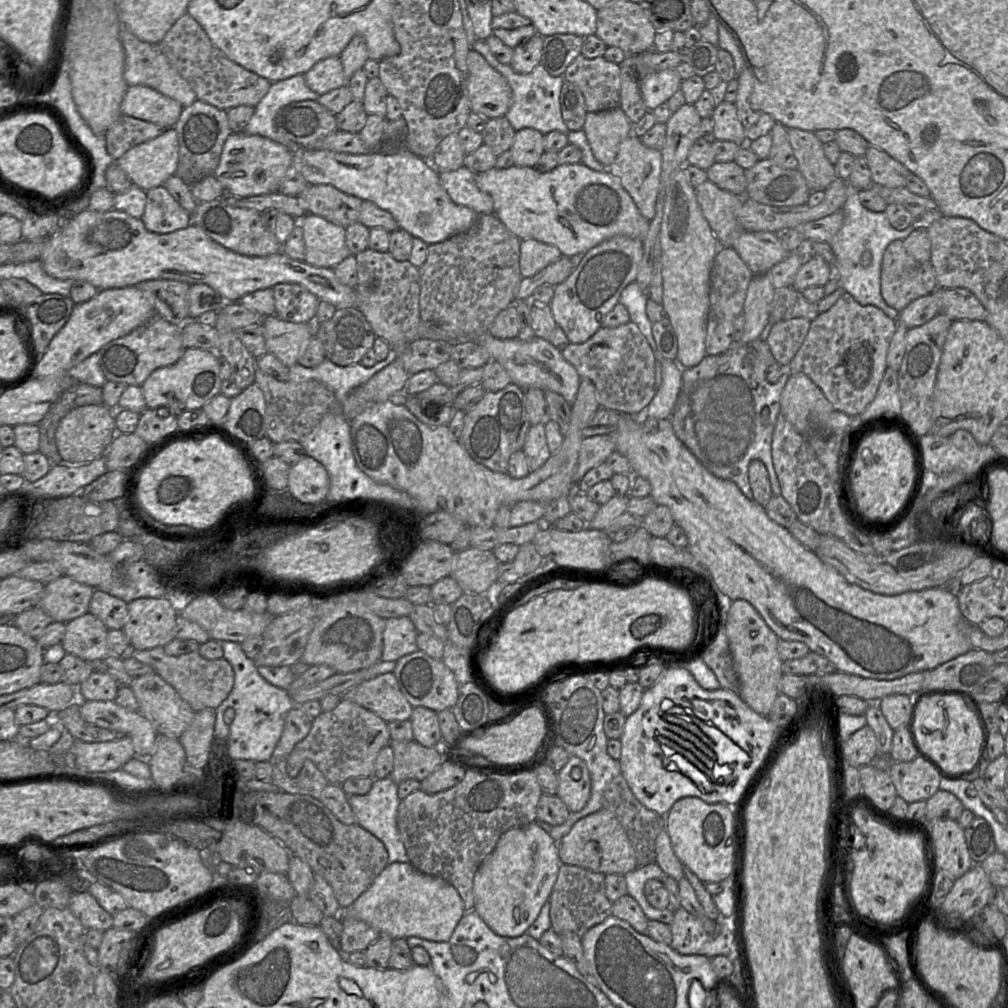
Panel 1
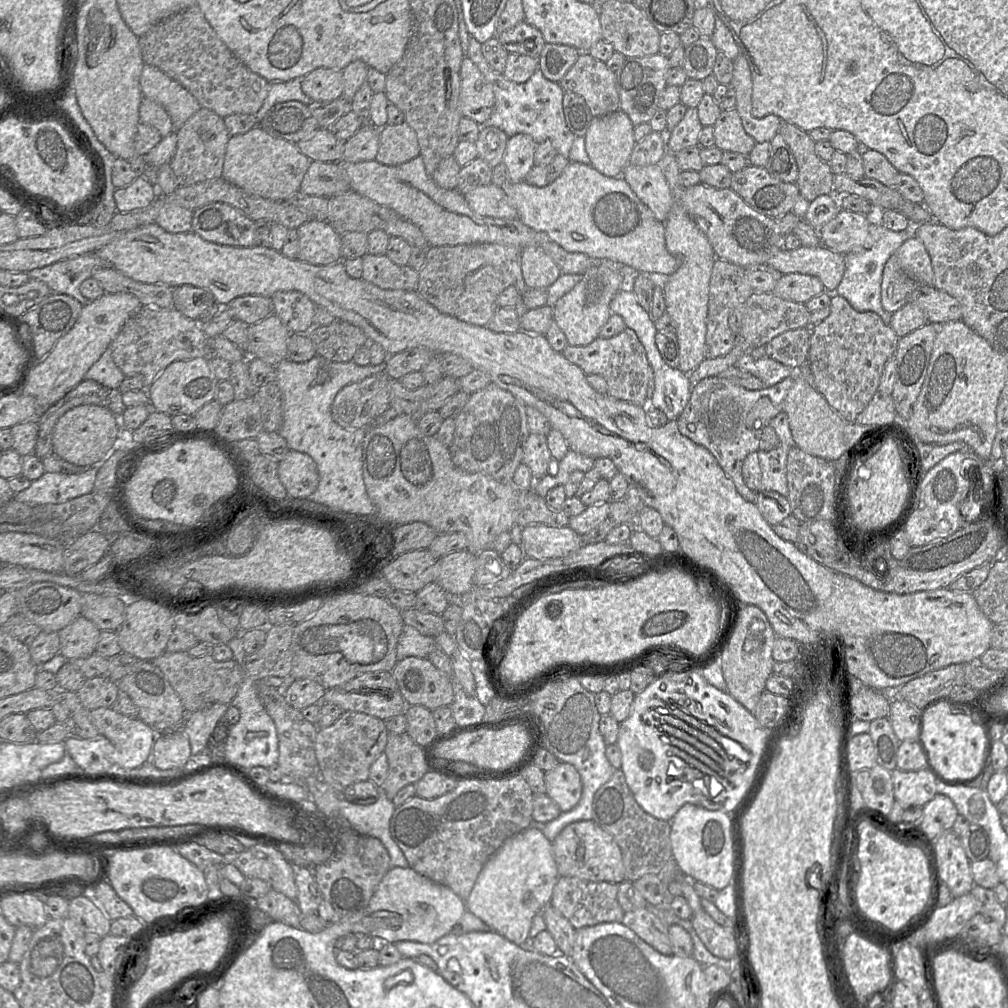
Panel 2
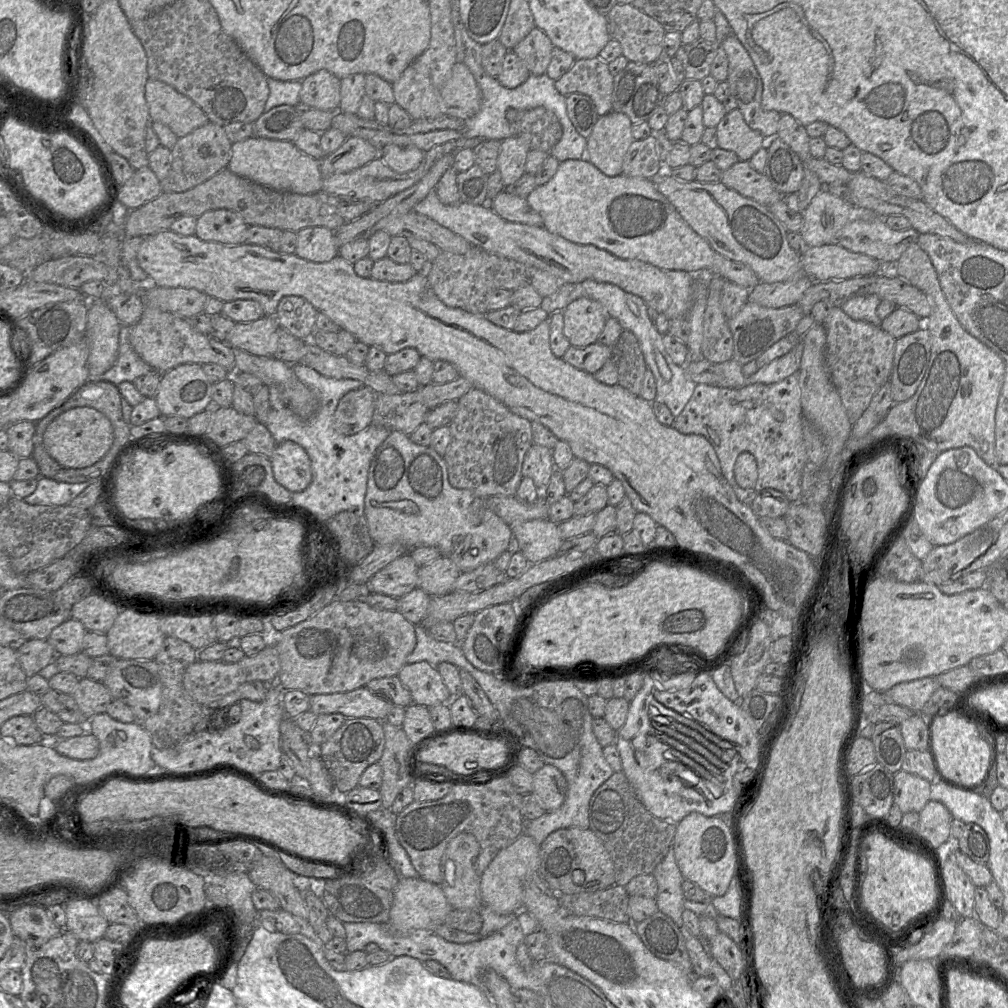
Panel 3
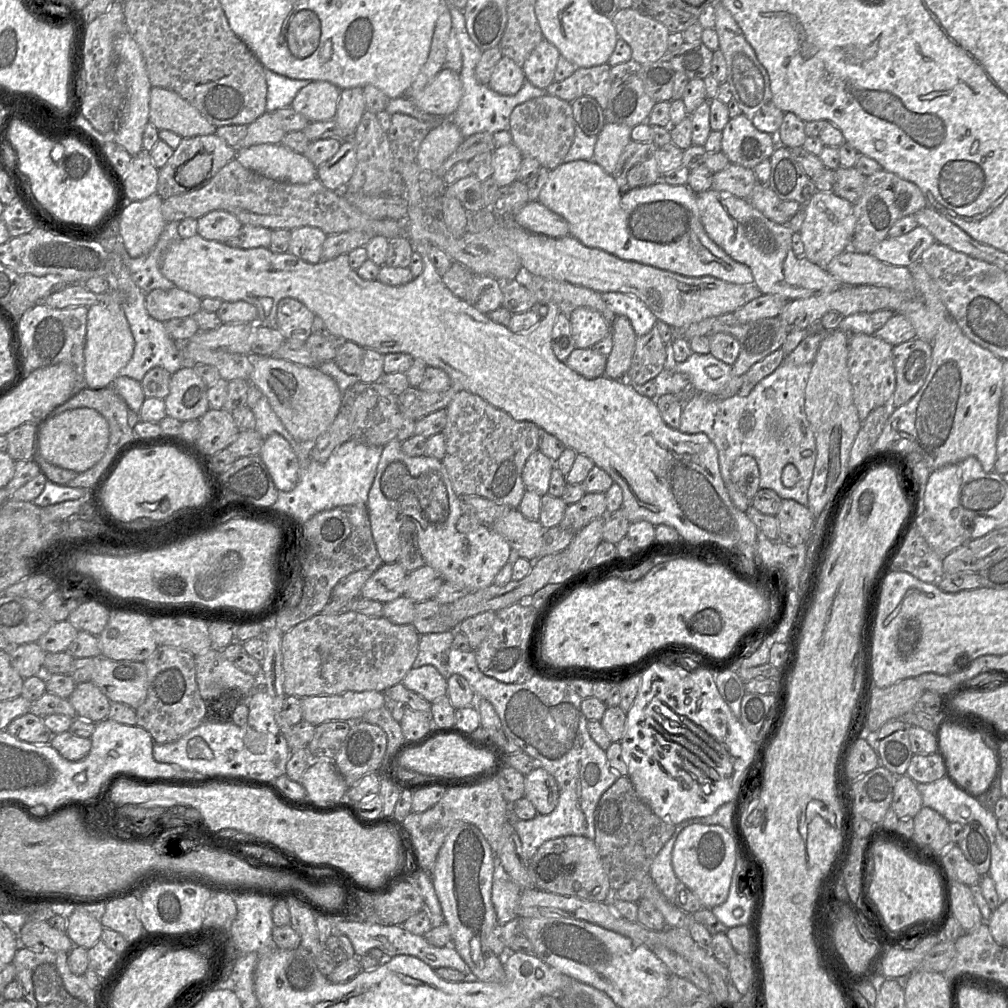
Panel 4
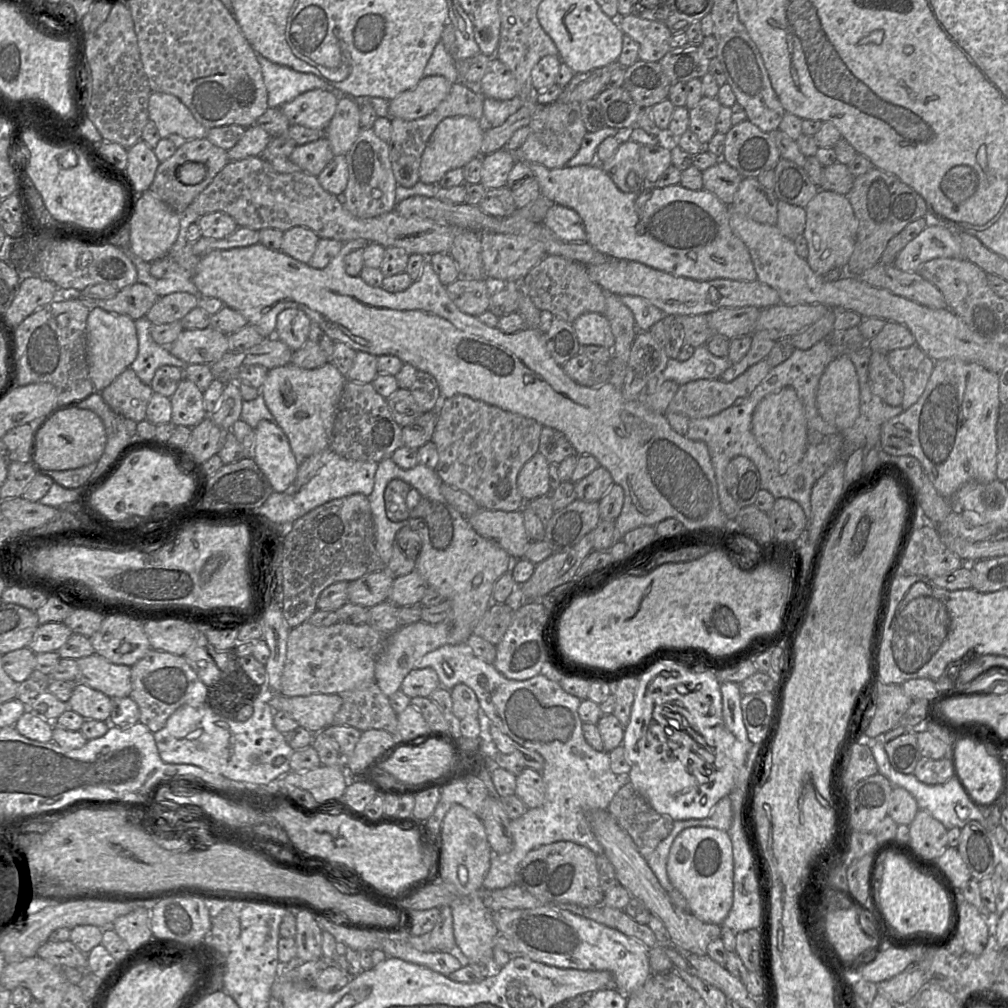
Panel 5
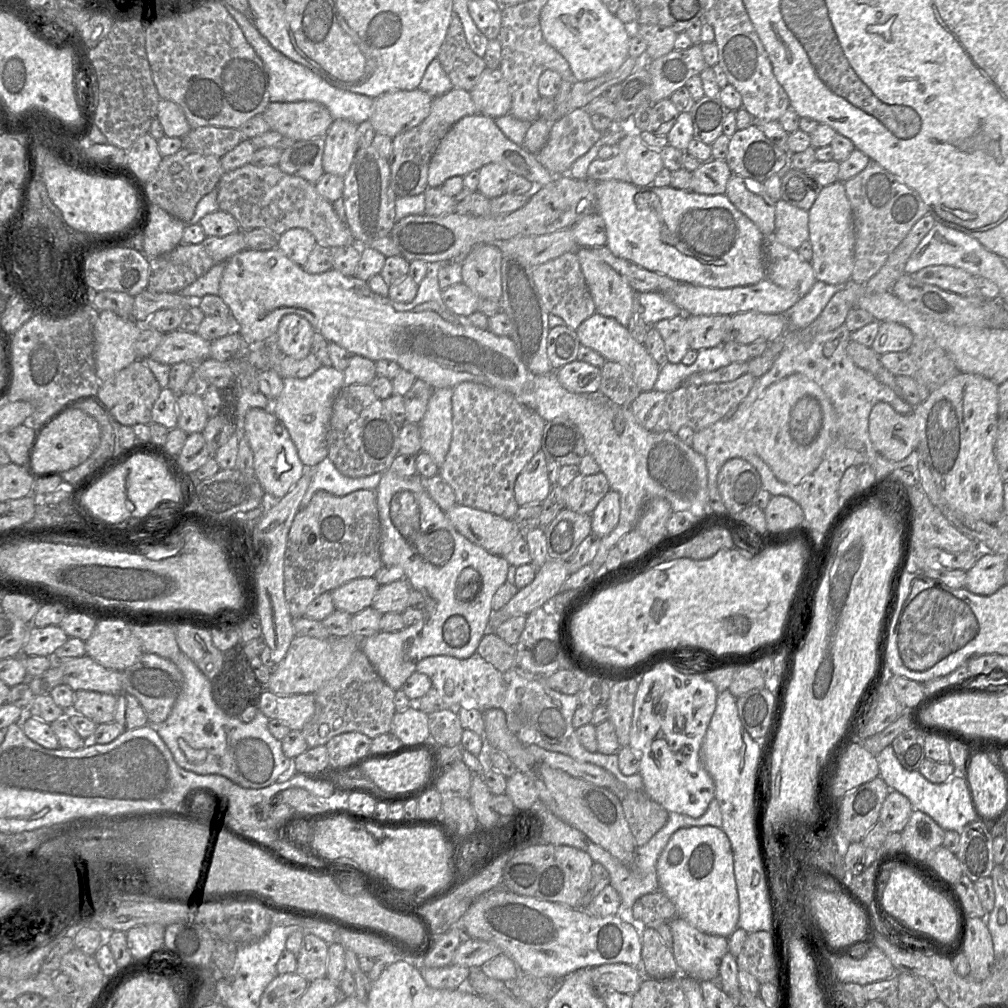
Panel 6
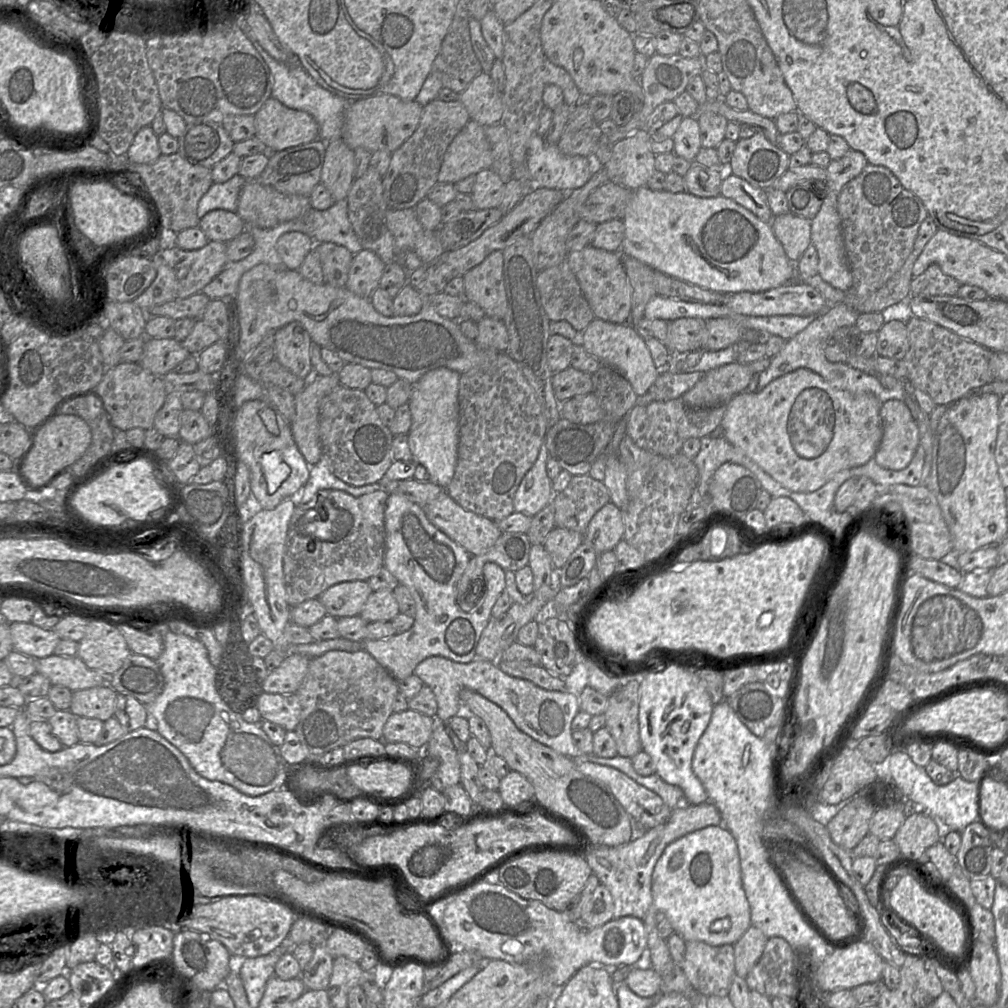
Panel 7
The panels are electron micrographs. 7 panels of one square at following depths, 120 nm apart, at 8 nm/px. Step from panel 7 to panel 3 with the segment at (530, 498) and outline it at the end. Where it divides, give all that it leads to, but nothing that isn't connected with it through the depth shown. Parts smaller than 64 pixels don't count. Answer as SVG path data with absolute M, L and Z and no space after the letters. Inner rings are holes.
M533 443L524 457L522 477L531 478L542 490L549 483L555 469L552 450Z

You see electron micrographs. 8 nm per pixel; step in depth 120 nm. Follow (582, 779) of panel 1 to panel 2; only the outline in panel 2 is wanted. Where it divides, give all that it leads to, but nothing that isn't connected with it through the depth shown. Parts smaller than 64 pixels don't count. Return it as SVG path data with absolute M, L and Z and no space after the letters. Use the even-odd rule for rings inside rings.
M559 763L557 767L545 772L546 794L553 799L561 812L571 811L580 801L582 796L582 781L579 772L569 763Z

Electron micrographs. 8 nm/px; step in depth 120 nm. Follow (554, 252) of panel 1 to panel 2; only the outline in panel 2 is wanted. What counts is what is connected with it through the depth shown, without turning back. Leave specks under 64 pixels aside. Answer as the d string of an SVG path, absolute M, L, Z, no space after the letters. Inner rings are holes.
M536 246L522 249L521 268L528 288L547 289L562 274L552 258Z

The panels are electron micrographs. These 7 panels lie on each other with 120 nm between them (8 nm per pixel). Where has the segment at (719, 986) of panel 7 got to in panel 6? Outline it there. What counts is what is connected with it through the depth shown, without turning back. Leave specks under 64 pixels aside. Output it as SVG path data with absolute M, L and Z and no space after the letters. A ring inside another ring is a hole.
M679 917L668 925L680 973L697 981L717 980L720 962L728 952L727 938L703 933Z

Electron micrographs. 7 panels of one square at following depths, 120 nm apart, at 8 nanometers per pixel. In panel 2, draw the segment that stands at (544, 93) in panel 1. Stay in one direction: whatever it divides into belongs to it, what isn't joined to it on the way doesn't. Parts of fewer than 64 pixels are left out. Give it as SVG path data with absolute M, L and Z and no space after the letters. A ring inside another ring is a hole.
M471 35L468 57L492 85L495 95L493 112L484 125L497 127L509 137L523 133L531 136L537 143L549 141L559 154L568 158L576 136L566 125L562 105L564 90L559 82L546 79L539 67L524 83L508 80L503 73L496 72L489 66L482 53L482 44Z

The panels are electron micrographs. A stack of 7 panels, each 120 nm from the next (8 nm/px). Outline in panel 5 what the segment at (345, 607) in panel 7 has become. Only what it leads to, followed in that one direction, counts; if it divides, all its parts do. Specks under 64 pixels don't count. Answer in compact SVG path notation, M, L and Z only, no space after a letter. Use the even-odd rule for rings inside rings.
M385 569L366 574L348 584L348 602L371 608L387 601L393 578Z

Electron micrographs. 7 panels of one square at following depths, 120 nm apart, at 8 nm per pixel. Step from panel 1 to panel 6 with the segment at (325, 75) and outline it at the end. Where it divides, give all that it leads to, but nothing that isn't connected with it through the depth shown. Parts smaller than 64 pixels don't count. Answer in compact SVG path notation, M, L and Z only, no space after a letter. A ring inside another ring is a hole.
M314 101L270 102L262 115L271 131L295 142L324 137L333 123L328 109Z

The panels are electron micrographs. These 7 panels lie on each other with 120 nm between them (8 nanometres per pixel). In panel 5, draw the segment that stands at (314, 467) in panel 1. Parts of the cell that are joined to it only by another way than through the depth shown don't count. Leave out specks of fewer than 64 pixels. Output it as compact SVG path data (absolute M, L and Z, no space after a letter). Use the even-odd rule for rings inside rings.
M261 420L255 428L252 458L274 492L283 493L295 481L299 461L283 430L275 421Z

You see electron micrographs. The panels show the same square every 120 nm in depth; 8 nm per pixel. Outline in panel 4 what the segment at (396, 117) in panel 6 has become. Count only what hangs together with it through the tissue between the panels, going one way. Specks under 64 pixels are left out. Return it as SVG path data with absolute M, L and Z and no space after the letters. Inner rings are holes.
M443 68L419 94L410 99L421 111L433 117L451 117L461 98L459 73Z

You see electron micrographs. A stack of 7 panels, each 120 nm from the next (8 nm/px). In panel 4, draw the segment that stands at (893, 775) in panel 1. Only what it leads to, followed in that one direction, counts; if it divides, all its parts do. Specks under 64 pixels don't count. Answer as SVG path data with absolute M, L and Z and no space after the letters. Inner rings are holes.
M907 775L896 777L891 808L898 818L914 818L922 807L917 783Z

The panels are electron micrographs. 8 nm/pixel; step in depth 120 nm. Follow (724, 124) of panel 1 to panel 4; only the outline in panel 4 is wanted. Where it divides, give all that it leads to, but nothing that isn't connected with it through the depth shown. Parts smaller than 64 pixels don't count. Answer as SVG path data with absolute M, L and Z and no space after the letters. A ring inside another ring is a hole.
M744 114L730 118L721 132L721 151L729 162L749 169L769 159L779 145L775 135L759 131Z

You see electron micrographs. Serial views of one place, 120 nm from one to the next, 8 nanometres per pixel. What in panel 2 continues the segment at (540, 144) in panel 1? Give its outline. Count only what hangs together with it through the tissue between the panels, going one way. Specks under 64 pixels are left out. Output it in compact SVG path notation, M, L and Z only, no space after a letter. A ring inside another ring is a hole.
M519 133L509 137L502 162L508 172L508 182L523 181L534 164L537 142L527 134Z

